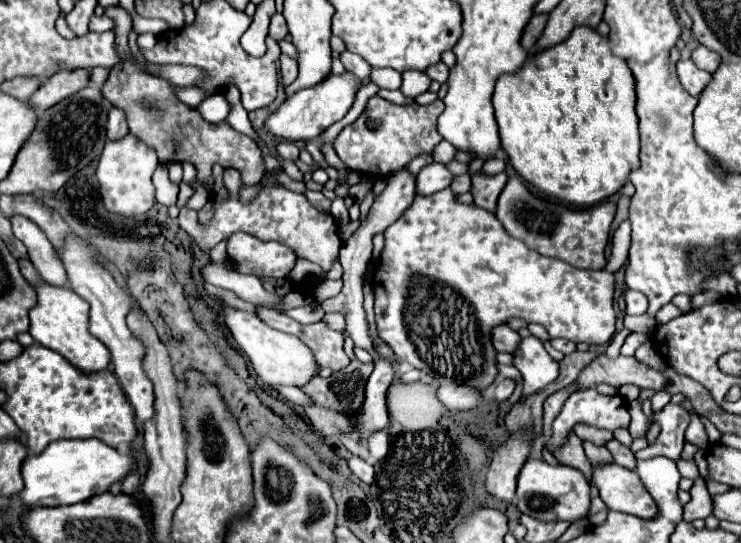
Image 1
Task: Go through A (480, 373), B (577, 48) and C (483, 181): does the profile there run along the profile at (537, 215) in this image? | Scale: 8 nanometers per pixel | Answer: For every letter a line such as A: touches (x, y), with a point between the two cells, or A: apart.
A: touches (539, 252)
B: touches (567, 204)
C: touches (499, 195)

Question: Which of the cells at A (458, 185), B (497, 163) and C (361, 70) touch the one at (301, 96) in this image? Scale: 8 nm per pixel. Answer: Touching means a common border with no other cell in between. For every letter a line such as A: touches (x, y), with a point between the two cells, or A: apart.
A: apart
B: apart
C: touches (355, 75)

